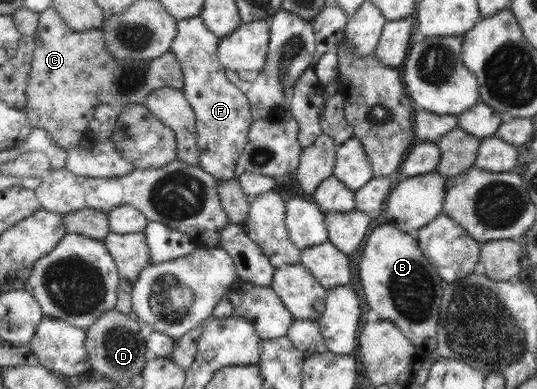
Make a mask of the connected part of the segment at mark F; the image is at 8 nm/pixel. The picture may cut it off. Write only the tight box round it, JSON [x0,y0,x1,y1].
[170,16,252,185]

